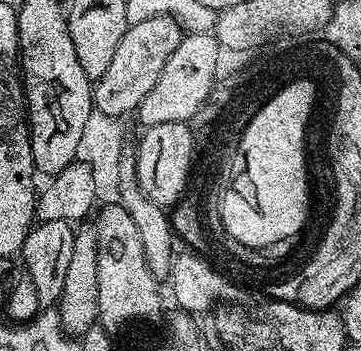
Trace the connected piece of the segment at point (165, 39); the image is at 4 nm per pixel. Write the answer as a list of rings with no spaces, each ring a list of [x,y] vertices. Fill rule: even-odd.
[[[169,16],[148,18],[146,22],[129,24],[126,34],[122,34],[122,42],[118,42],[118,50],[114,50],[114,59],[109,68],[93,83],[93,109],[115,118],[122,118],[127,112],[128,115],[135,113],[142,98],[146,98],[154,82],[158,82],[158,74],[162,74],[166,58],[174,54],[181,35],[180,23]]]

